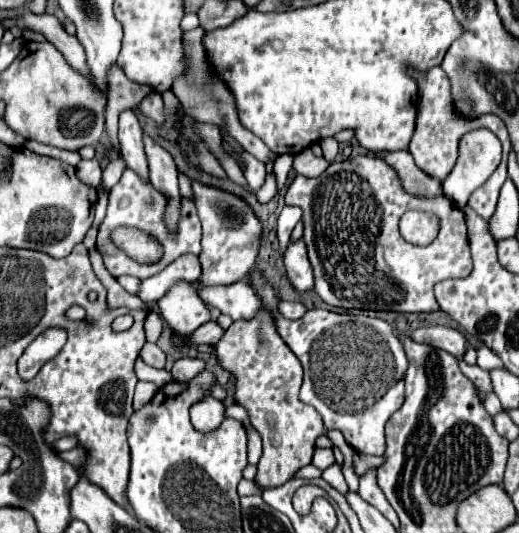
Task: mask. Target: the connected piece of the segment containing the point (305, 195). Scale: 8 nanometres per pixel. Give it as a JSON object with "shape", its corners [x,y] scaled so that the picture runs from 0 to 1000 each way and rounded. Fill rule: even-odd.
{"shape":[[[719,291],[676,295],[657,306],[638,306],[634,317],[607,332],[572,328],[549,364],[549,381],[584,392],[584,452],[607,508],[607,550],[638,576],[711,580],[711,583],[765,583],[765,587],[834,587],[846,568],[834,538],[857,523],[884,523],[908,512],[908,475],[900,452],[900,426],[892,396],[857,366],[803,370],[776,358],[773,336],[757,313]],[[788,392],[830,396],[850,415],[850,433],[834,460],[803,463],[784,456],[769,437],[769,411]]]}

